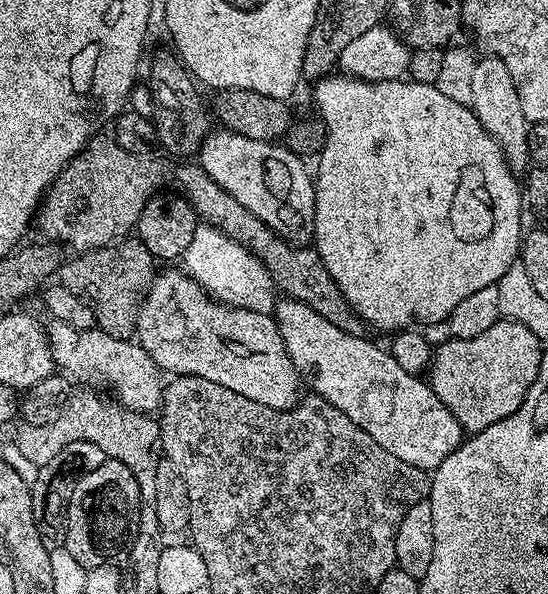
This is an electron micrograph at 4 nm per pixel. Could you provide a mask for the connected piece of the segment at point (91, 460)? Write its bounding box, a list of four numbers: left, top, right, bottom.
[31,441,107,549]

